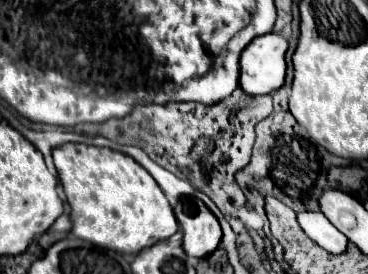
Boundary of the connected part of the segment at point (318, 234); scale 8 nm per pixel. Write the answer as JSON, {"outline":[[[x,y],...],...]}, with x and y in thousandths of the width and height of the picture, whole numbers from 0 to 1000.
{"outline":[[[813,774],[807,810],[823,832],[823,847],[861,883],[872,905],[883,905],[899,927],[927,927],[943,905],[943,869],[916,839],[899,832],[899,810],[867,781],[867,774]]]}

